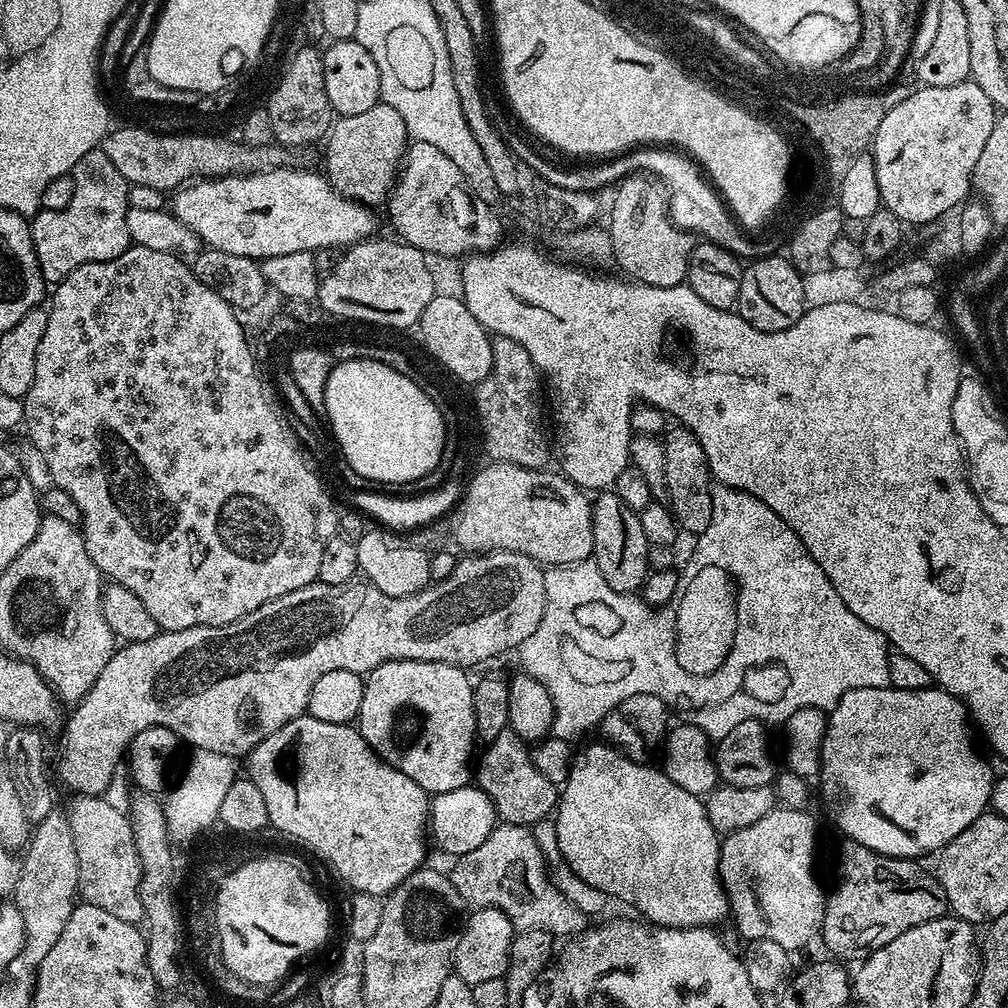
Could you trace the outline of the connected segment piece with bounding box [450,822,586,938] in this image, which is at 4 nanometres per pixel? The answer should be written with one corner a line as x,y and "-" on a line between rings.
497,823
490,838
486,838
486,842
482,842
482,846
478,846
478,850
470,850
470,854
459,857
453,864
456,865
450,868
450,875
465,905
471,906
473,909
497,908
502,910
502,914
506,914
506,918
510,918
513,929
520,932
546,930
554,938
560,938
560,936
575,938
585,931
585,914
559,893
531,827
522,824

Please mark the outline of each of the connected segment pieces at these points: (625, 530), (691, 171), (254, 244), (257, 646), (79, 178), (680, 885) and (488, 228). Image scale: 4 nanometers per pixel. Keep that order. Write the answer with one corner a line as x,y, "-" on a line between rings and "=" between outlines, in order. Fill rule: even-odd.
604,490
600,497
592,500
592,529
594,530
594,546
592,556
596,569
606,578
606,586
615,592
636,594
643,589
644,579
649,574
648,550
649,542
646,534
642,534
642,522
639,515
618,498
615,491
=
640,146
635,150
625,151
623,155
613,155
603,162
596,162
596,172
580,172
576,166
562,168
556,164
550,168
544,168
544,172
548,172
548,176
552,176
552,180
556,180
554,186
562,186
566,190
575,192
586,191
596,194
599,193
599,188
604,188
607,184
615,185
623,180
626,174
636,174
641,169
645,173
659,178
668,188
673,184
676,184
676,188
684,188
684,192
688,192
687,196
692,196
692,200
698,200
700,204
704,204
704,208
712,208
712,212
716,212
716,216
721,217
726,213
721,197
715,187
706,179
705,173
701,171
696,161
679,151
669,150
664,146
-
640,164
644,168
640,168
=
269,166
247,174
189,182
175,189
170,200
170,211
178,218
178,222
182,222
182,226
190,226
190,230
194,230
201,245
214,250
226,250
226,254
242,254
261,262
266,258
278,258
278,254
316,253
320,248
336,250
369,239
375,233
372,232
376,228
376,216
372,213
375,211
369,205
360,204
336,192
328,177
319,171
303,172
300,168
284,167
=
486,552
483,554
468,554
463,558
457,559
454,566
454,574
450,574
450,578
445,580
438,580
429,583
428,587
422,589
418,594
410,594
409,596
403,596
402,598
394,598
390,594
382,594
382,590
378,590
378,586
365,582
363,579
357,578
350,584
343,584
342,586
330,586
329,584
321,584
319,582
315,584
307,584
302,586
302,590
290,590
290,594
282,594
282,598
274,598
270,602
266,602
262,606
258,606
258,610
254,610
250,614
246,614
246,618
238,618
238,622
230,622
226,626
198,626
197,628
191,628
190,630
178,630
177,632
166,632
163,630
157,631
154,638
150,638
146,642
134,642
133,644
125,643
123,646
117,647
112,657
106,666
103,666
102,672
98,674
97,680
92,686
90,686
88,693
84,698
79,701
71,709
72,717
68,720
68,733
64,736
64,749
60,752
60,780
66,787
72,791
72,794
83,794
86,796
99,796
107,793
106,790
112,784
112,775
116,772
116,767
121,767
122,761
125,759
128,747
132,745
132,739
138,734
142,734
142,730
150,730
154,726
162,726
166,730
174,730
174,734
178,734
181,741
185,745
193,744
196,750
200,752
213,752
214,754
222,754
223,756
231,756
233,758
247,757
248,753
253,748
258,746
258,742
262,742
266,738
270,738
270,734
274,734
274,730
278,730
282,726
286,726
286,722
290,722
294,718
305,715
308,711
308,703
310,702
310,690
314,690
314,682
318,682
318,678
322,678
322,674
328,673
330,670
350,670
351,672
358,672
361,674
367,674
372,672
378,666
382,666
386,662
391,660
417,660
418,662
442,662
443,664
449,664
455,668
463,668
465,670
472,670
475,664
484,664
487,660
492,660
495,656
500,656
503,652
519,649
522,642
526,642
526,638
530,638
530,634
534,634
534,630
538,630
538,622
542,622
542,614
546,610
546,582
544,581
545,569
541,565
537,564
535,560
530,559
526,554
518,554
517,552
=
102,150
87,152
71,170
74,192
64,209
43,209
31,217
38,266
49,285
61,284
78,266
118,258
132,244
126,230
129,182
=
611,743
592,744
589,748
584,748
575,753
572,766
568,769
568,777
564,780
562,791
558,796
558,807
554,813
557,826
557,842
563,863
567,864
574,874
582,881
588,882
598,891
604,892
605,897
613,896
616,900
621,900
624,904
629,904
632,908
637,908
641,912
639,915
645,921
660,924
664,928
706,928
716,926
723,916
729,915
728,896
724,892
724,886
720,879
720,846
721,837
710,826
708,812
704,808
704,800
701,797
690,794
690,790
682,790
659,767
651,768
651,763
631,760
625,752
=
427,142
409,143
396,184
387,198
387,208
388,220
396,231
393,233
433,257
487,254
501,247
505,239
504,224
496,217
497,209
477,200
462,171
438,147

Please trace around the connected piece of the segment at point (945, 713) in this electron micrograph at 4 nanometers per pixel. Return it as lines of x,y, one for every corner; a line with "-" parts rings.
891,686
887,688
859,688
842,694
842,698
830,709
828,716
828,729
822,742
820,751
820,796
828,807
828,816
836,823
836,828
841,832
841,837
858,842
870,850
883,856
902,856
905,858
924,858
927,852
939,853
940,849
947,846
970,822
985,815
989,807
988,799
992,789
994,772
988,769
988,764
976,753
972,745
973,725
970,723
970,713
964,703
957,696
951,696
939,686
923,688
922,690
898,690

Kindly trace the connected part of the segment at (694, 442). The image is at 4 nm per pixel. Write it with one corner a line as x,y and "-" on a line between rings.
683,426
669,427
662,443
665,448
666,482
669,490
667,503
670,505
672,513
676,515
676,523
685,533
704,532
706,526
710,526
712,489
714,487
712,473
708,470
706,454
696,435

